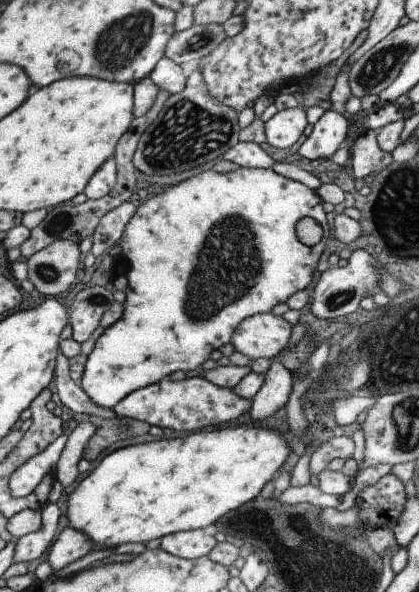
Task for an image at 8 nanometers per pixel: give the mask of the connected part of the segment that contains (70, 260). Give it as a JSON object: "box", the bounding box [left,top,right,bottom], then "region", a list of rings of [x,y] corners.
{"box":[26,239,79,296],"region":[[[56,239],[26,258],[27,279],[38,293],[55,296],[72,285],[79,262],[78,244]]]}

